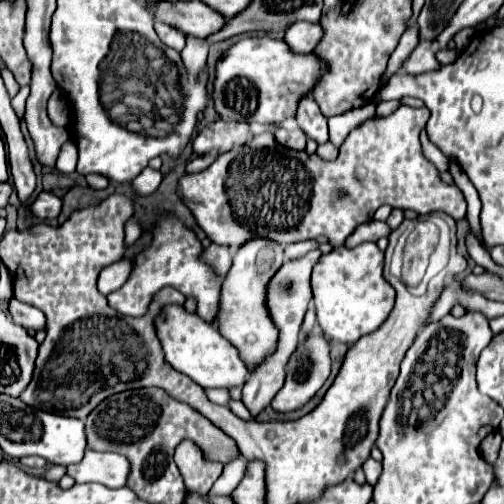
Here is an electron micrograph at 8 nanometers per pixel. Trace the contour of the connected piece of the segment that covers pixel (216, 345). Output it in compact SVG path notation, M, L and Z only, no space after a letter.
M176 305L164 307L164 315L156 317L156 335L162 343L166 363L170 363L176 371L194 379L204 389L238 387L244 385L250 375L244 361L238 357L236 347L230 341L226 341L212 323L200 319L196 313L188 313L184 307Z

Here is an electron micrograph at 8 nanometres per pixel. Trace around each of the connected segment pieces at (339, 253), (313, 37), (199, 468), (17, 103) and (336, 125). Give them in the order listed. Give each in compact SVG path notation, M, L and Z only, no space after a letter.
M362 243L354 249L340 247L322 255L312 271L312 291L318 323L332 341L346 345L376 331L394 307L394 289L382 277L384 253L376 243Z
M292 23L292 27L286 29L284 33L284 43L292 47L296 53L312 53L312 49L318 45L322 37L322 27L320 23Z
M182 441L176 447L174 461L184 477L188 491L196 495L206 495L214 481L222 473L222 463L210 463L202 457L202 451L192 441Z
M28 85L26 87L22 87L20 89L20 93L12 99L12 107L14 107L14 111L16 111L16 115L18 115L18 119L22 121L22 117L24 117L24 105L26 105L26 99L28 99Z
M366 103L366 105L358 107L358 109L350 109L346 113L328 117L330 141L338 147L346 139L346 135L352 131L354 125L360 125L360 123L364 123L364 119L370 119L374 115L376 115L376 105L374 103Z

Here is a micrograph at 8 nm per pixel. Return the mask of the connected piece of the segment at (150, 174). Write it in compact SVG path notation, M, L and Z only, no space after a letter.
M146 167L136 179L132 179L132 189L134 189L136 195L148 197L148 195L152 195L158 189L160 181L162 181L162 173Z

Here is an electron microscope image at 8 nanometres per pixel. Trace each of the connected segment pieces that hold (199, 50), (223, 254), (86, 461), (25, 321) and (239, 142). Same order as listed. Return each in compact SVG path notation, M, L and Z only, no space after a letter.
M188 37L188 43L180 55L182 55L184 65L188 67L188 75L192 75L192 79L196 79L196 75L200 75L200 71L204 71L204 67L206 67L208 45L204 43L204 39Z
M208 245L202 253L200 259L204 259L204 263L210 263L208 267L212 267L218 275L226 275L228 267L232 265L232 257L230 257L230 249L228 247L220 247L220 245Z
M86 449L84 459L76 465L68 467L68 475L74 477L76 483L102 483L106 487L124 487L128 479L128 459L118 453L98 453Z
M12 299L10 301L10 307L8 307L14 323L22 325L24 329L34 329L34 331L40 331L46 327L46 317L40 309L32 307L32 305L26 305L18 299Z
M212 121L192 141L192 149L196 155L204 153L224 153L236 147L246 145L250 139L248 123L226 123L226 121Z

